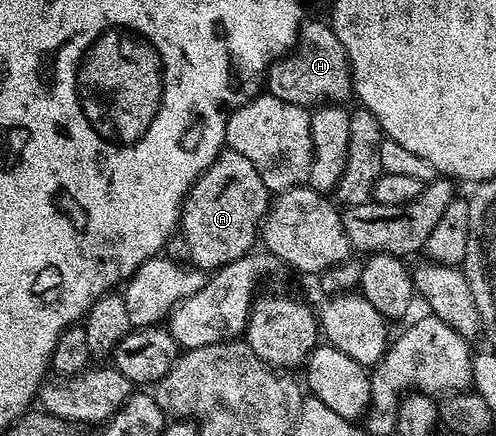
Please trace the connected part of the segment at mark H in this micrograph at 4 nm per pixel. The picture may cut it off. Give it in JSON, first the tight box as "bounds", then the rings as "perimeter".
{"bounds":[265,21,352,108],"perimeter":[[[304,21],[299,27],[299,40],[293,49],[276,58],[265,75],[266,93],[289,104],[314,108],[320,104],[347,104],[352,101],[351,65],[341,40],[326,21]]]}

